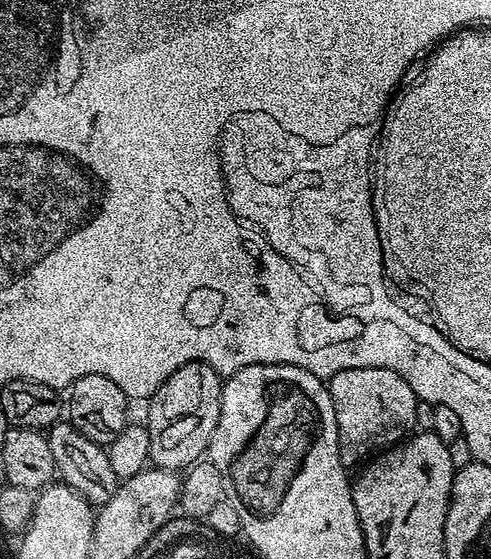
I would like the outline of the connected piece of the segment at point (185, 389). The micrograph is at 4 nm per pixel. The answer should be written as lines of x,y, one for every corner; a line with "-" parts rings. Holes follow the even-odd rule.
194,360
181,366
149,398
145,426
149,430
150,463
178,473
204,459
221,414
224,381
213,366
-
151,404
151,405
150,405

